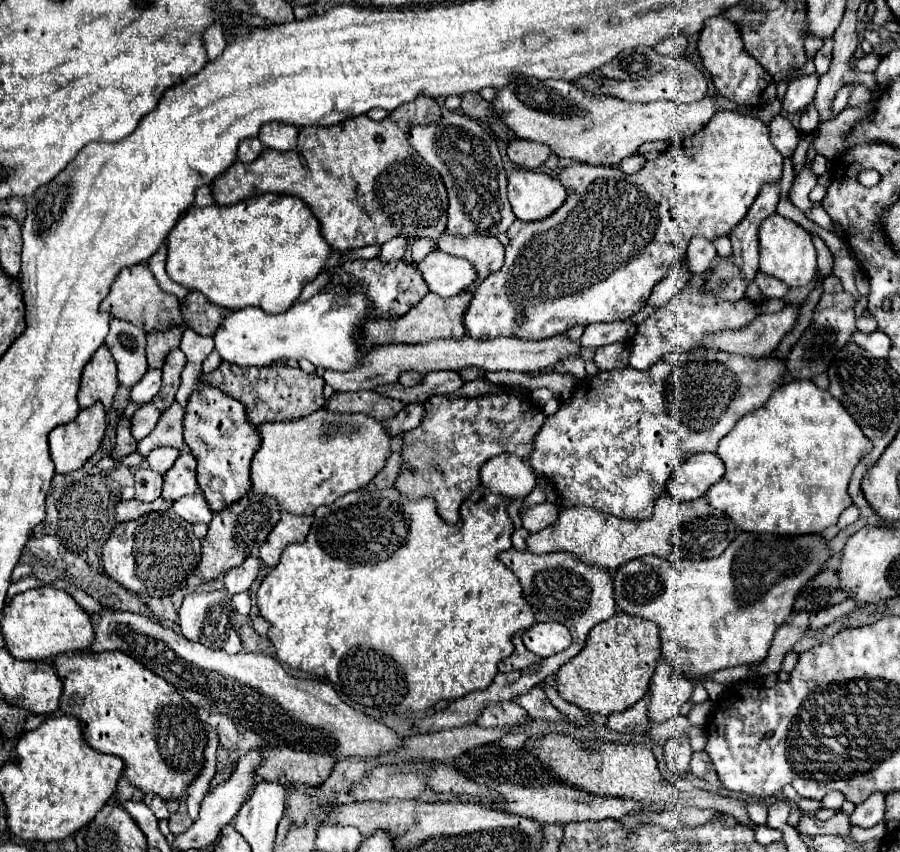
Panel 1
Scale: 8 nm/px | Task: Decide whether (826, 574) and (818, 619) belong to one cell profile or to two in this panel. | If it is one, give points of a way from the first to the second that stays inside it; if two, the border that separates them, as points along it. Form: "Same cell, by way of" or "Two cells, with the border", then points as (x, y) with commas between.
Two cells, with the border (809, 613), (817, 612), (822, 608), (829, 608), (841, 604), (842, 602), (844, 602), (844, 600), (847, 599)

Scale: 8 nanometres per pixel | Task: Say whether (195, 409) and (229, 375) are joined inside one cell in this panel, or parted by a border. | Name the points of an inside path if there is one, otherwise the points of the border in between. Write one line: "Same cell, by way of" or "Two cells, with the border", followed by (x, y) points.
Two cells, with the border (200, 377), (204, 382), (211, 384), (214, 388), (219, 388), (224, 394), (241, 402), (244, 408), (246, 408), (248, 420), (256, 427)

